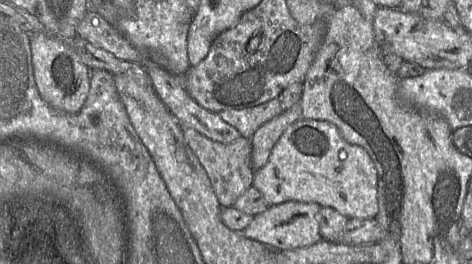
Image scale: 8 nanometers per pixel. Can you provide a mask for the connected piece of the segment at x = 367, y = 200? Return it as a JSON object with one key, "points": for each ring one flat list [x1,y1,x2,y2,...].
{"points":[[302,119,288,126,272,149,267,163,262,168,255,171,252,185,261,192,270,206,288,201,313,202,319,204,320,206,332,207,349,219,372,219,376,218,379,212,377,170,370,155,361,146,348,143,342,137,339,129,335,125,323,120]]}

